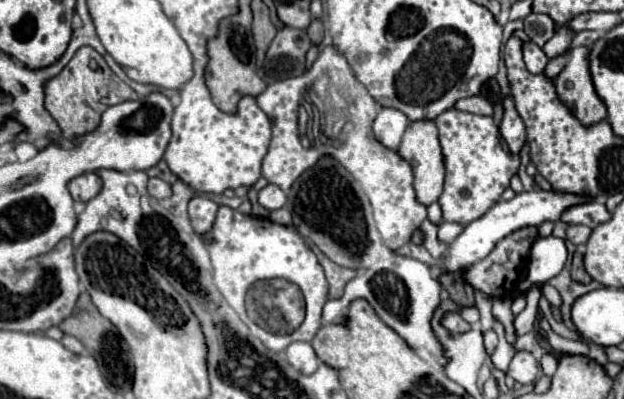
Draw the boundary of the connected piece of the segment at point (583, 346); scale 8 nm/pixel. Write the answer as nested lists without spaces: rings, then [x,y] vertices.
[[[542,318],[539,321],[539,327],[547,333],[547,340],[554,350],[570,355],[588,356],[589,347],[586,343],[557,335],[552,331],[546,319]]]

